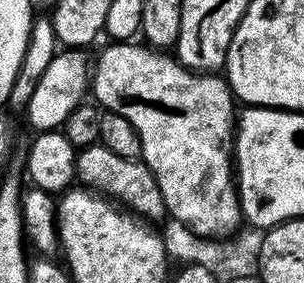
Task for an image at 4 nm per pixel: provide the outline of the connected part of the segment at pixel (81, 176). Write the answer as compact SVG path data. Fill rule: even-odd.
M99 143L81 148L76 154L76 175L81 186L95 191L119 203L125 210L156 223L165 216L162 191L143 160L131 161L122 155L114 155L105 145Z

